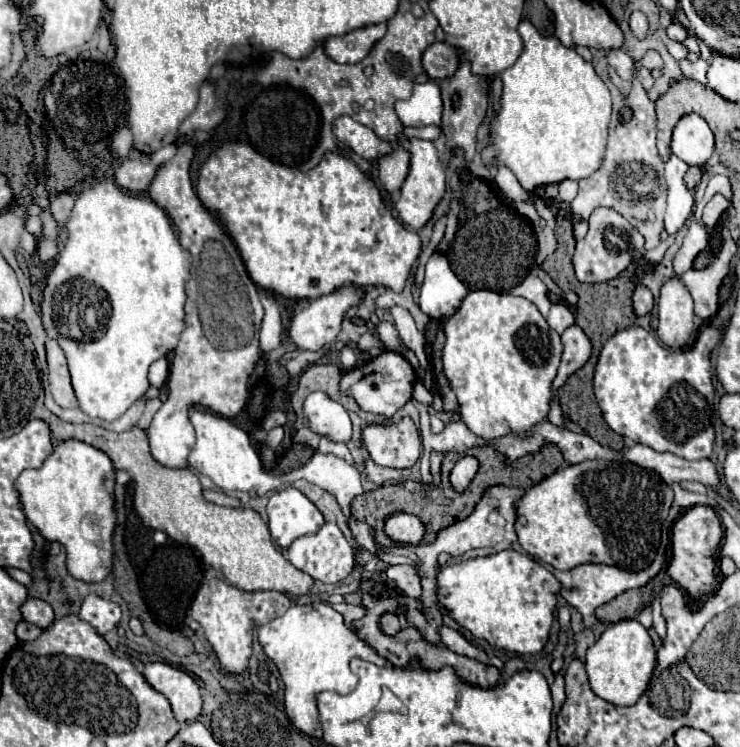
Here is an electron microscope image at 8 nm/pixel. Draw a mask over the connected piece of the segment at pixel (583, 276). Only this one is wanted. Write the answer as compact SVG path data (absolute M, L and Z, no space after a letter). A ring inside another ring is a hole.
M599 207L591 213L587 223L589 223L589 231L585 239L577 241L575 255L573 255L575 277L581 283L601 283L601 281L615 279L619 273L623 273L643 255L643 245L645 245L643 235L615 209Z

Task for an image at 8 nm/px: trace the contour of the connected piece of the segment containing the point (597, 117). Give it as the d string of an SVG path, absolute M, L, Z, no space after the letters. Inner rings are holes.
M527 19L519 23L519 35L523 37L525 49L513 67L499 73L499 79L503 81L501 107L489 123L489 141L481 149L481 161L485 167L503 165L511 169L521 187L531 193L541 185L561 183L565 179L585 179L599 169L607 151L611 95L593 65L575 49L565 47L557 37L541 35L541 31Z

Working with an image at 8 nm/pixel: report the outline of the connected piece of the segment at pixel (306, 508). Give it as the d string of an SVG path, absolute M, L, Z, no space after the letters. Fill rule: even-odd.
M295 487L273 493L267 503L267 515L271 539L281 549L301 535L315 533L325 523L321 511Z

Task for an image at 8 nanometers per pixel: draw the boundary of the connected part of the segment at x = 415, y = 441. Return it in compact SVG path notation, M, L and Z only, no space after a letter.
M411 419L391 425L367 425L361 431L361 439L377 465L409 469L419 459L421 439Z

